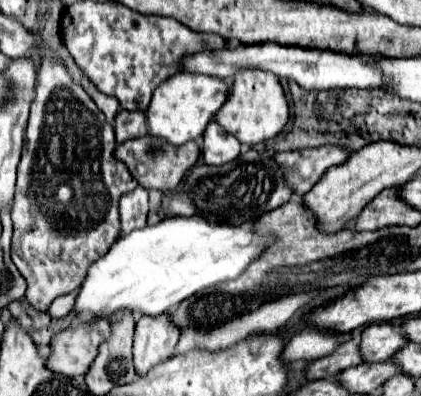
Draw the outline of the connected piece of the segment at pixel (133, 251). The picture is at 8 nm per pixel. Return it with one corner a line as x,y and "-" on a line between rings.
179,217
163,219
157,225
121,235
107,255
89,265
73,311
77,317
89,317
87,321
111,321
119,311
163,315
201,289
237,279
247,265
263,253
273,237
255,235
251,225
253,223
245,223
245,227
219,227
209,225
207,219

